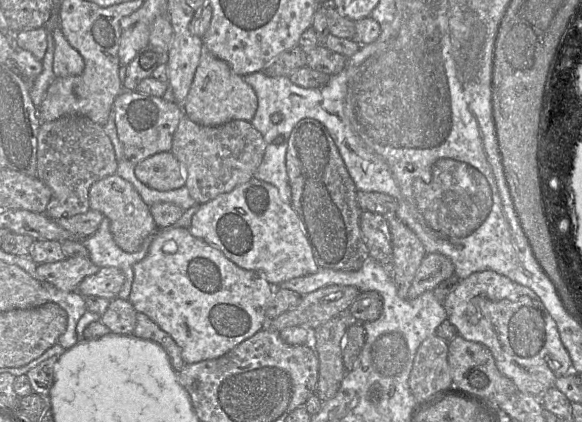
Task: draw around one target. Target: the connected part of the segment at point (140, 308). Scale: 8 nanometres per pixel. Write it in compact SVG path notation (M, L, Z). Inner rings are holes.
M172 226L156 230L153 233L153 241L146 256L134 265L133 270L134 279L128 301L133 305L137 312L147 315L160 327L160 329L170 335L170 337L180 348L182 359L186 365L198 363L204 360L216 359L227 354L241 342L250 338L261 329L265 328L268 323L265 311L271 301L275 287L272 286L265 279L265 277L261 277L259 272L249 271L238 267L236 264L230 261L218 248L205 242L204 240L194 237L190 233L189 228Z

